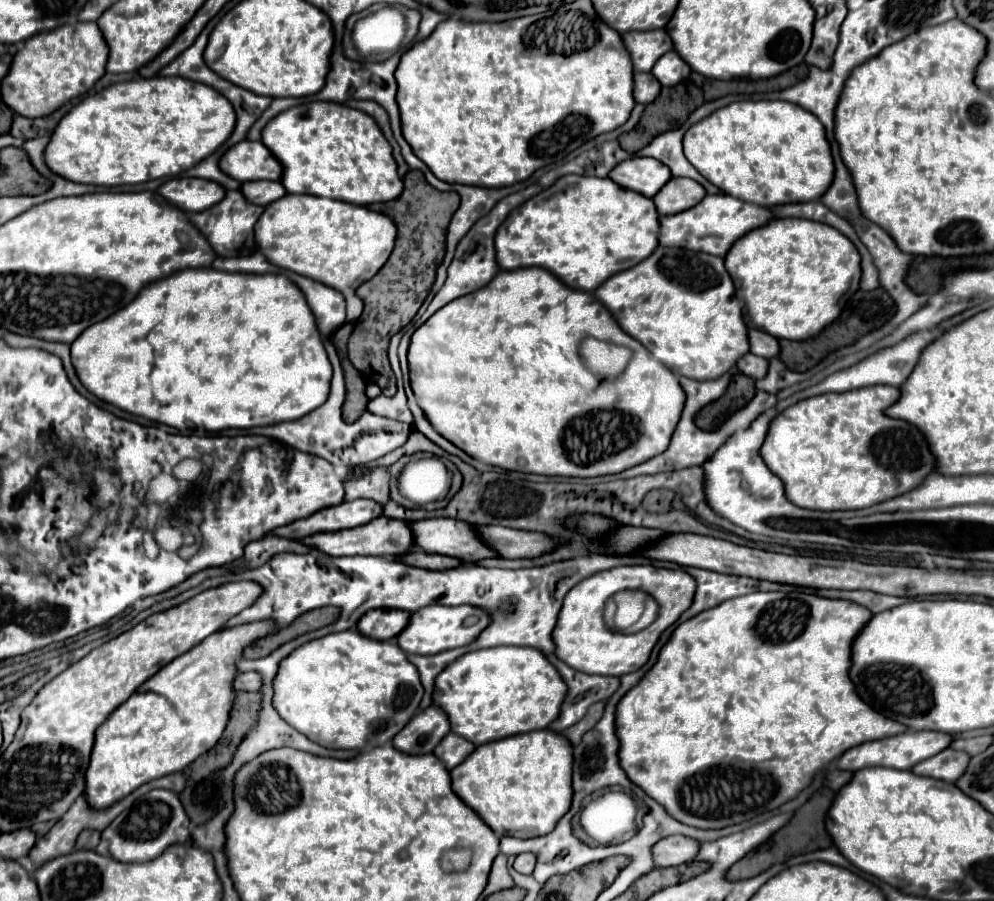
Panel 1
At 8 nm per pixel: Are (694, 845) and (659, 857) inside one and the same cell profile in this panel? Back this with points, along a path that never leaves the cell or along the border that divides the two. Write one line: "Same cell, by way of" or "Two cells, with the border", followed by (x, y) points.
Same cell, by way of (676, 857)

